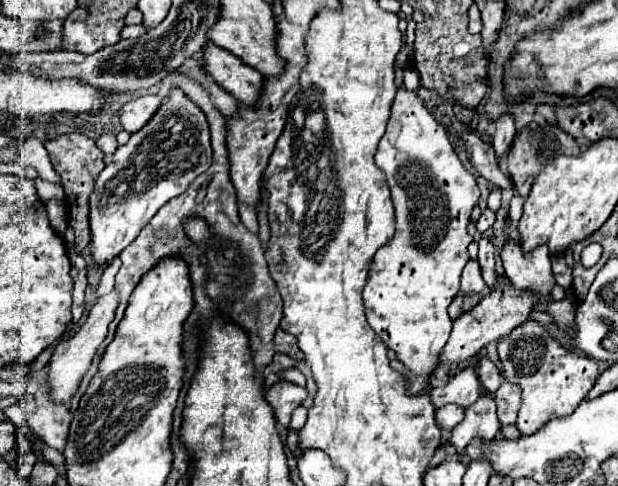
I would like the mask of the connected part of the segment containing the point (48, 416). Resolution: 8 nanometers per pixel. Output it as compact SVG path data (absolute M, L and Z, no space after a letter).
M47 368L35 370L27 376L27 390L21 398L21 408L27 418L27 426L43 438L43 442L59 452L63 452L67 442L67 426L71 422L71 412L63 404L51 404L47 392Z

